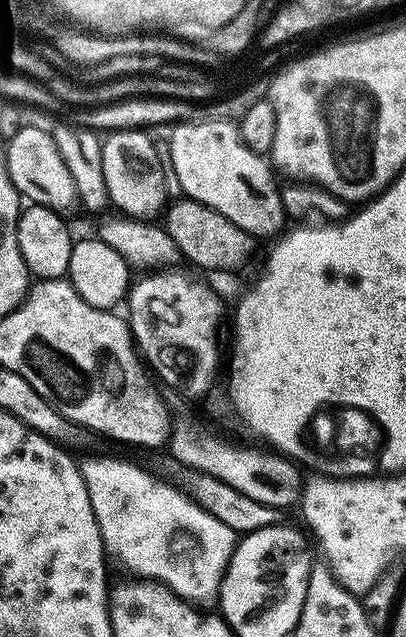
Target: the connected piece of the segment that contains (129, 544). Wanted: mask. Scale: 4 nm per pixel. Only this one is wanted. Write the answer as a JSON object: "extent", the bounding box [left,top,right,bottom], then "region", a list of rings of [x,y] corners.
{"extent":[79,456,238,606],"region":[[[94,456],[79,463],[81,476],[84,478],[84,484],[88,491],[88,500],[92,504],[93,514],[96,516],[97,525],[100,526],[102,545],[111,557],[118,556],[119,560],[128,568],[132,568],[137,577],[148,580],[157,580],[163,584],[167,584],[172,591],[180,597],[181,600],[189,600],[195,606],[206,606],[209,602],[217,601],[218,592],[221,590],[222,579],[226,574],[226,567],[228,566],[234,547],[238,541],[238,534],[232,530],[230,526],[225,526],[224,522],[220,522],[218,518],[213,518],[212,514],[199,507],[197,503],[190,499],[189,496],[184,495],[179,489],[169,481],[162,482],[144,469],[139,468],[138,465],[120,458],[112,456],[102,456],[100,458]]]}

